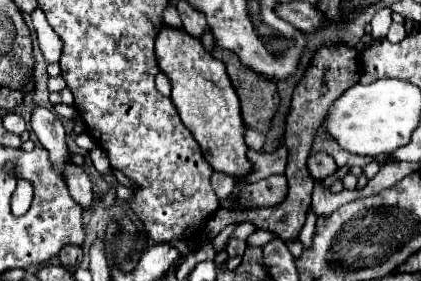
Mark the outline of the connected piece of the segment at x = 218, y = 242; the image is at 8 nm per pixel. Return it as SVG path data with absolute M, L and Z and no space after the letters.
M227 225L227 227L213 239L213 247L215 247L215 251L221 251L221 249L225 247L225 243L227 243L227 239L233 235L235 227L237 227L237 225Z

